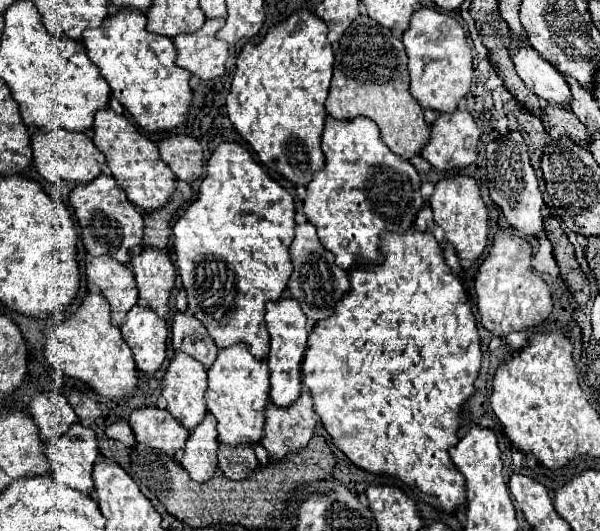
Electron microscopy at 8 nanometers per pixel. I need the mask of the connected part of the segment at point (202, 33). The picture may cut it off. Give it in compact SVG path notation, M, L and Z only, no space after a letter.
M206 19L202 29L194 33L176 35L176 63L204 81L220 77L224 73L224 65L228 59L228 43L216 37L216 31L222 25L224 19Z

